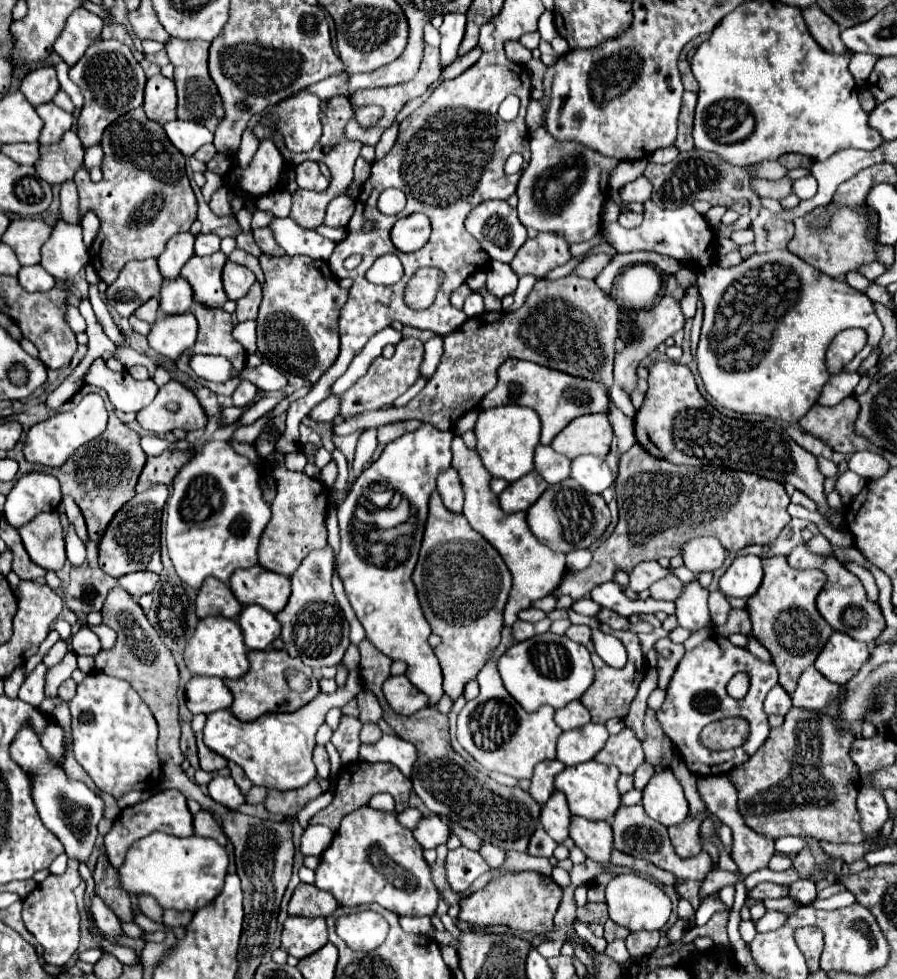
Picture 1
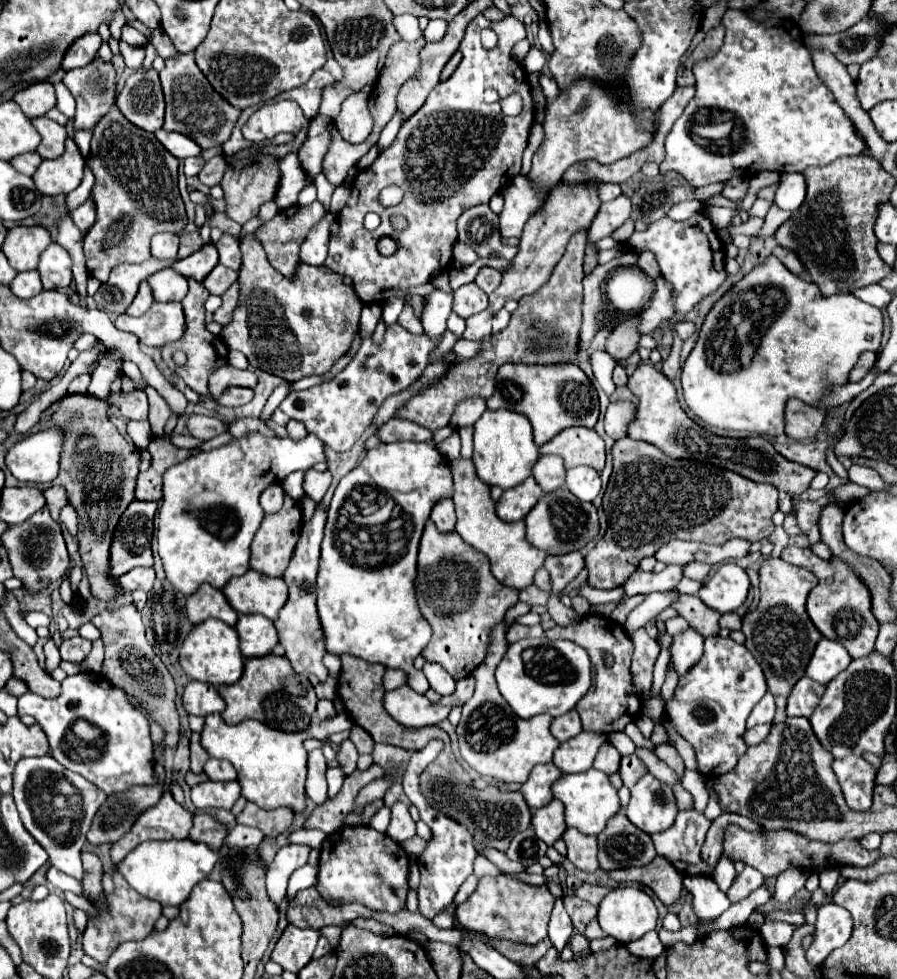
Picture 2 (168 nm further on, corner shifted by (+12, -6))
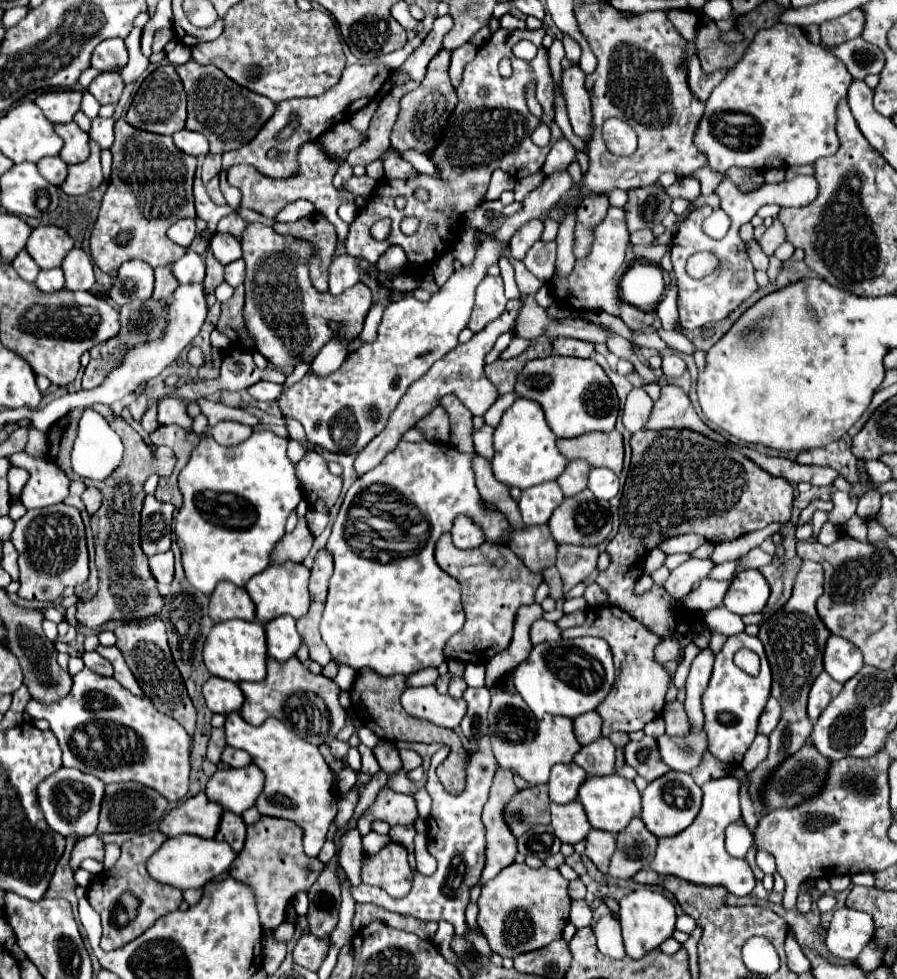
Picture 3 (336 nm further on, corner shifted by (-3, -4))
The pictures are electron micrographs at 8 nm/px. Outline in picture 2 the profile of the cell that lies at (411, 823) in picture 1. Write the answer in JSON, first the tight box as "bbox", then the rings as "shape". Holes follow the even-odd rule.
{"bbox":[369,807,389,833],"shape":[[[381,807],[369,821],[369,827],[373,827],[375,831],[385,833],[385,827],[389,825],[389,807]]]}

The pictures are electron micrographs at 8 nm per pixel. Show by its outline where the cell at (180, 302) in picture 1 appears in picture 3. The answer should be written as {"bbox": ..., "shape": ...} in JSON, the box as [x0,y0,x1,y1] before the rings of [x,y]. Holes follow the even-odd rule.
{"bbox":[172,251,204,285],"shape":[[[188,251],[184,257],[180,257],[172,267],[174,277],[180,285],[188,283],[202,283],[204,281],[204,257],[200,257],[194,251]]]}

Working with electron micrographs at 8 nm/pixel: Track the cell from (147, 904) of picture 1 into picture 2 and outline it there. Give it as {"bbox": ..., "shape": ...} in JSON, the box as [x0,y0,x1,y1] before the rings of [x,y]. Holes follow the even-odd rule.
{"bbox":[83,863,163,963],"shape":[[[113,863],[113,883],[115,883],[113,893],[103,893],[103,897],[105,897],[105,909],[99,909],[99,907],[95,905],[97,917],[89,917],[89,919],[87,919],[87,929],[85,929],[85,933],[83,933],[83,951],[85,951],[85,955],[97,959],[99,963],[105,963],[105,959],[109,959],[109,955],[111,955],[121,943],[133,941],[133,939],[137,939],[137,941],[139,941],[139,939],[145,939],[145,937],[153,931],[153,925],[155,925],[155,921],[161,917],[161,909],[163,909],[161,903],[139,895],[139,893],[131,887],[131,885],[125,881],[125,877],[119,873],[117,863]]]}

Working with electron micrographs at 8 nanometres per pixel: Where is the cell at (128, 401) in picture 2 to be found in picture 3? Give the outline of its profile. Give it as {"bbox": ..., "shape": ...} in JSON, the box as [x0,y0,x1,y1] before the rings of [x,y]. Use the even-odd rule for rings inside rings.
{"bbox":[158,399,192,431],"shape":[[[162,399],[158,405],[158,423],[160,425],[178,425],[186,431],[192,431],[192,418],[187,413],[187,405],[178,399]]]}

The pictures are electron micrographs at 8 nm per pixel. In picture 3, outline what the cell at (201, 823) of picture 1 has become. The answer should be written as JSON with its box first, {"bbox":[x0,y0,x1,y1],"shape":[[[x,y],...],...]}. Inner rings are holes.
{"bbox":[214,811,246,853],"shape":[[[224,811],[214,839],[226,841],[236,853],[240,853],[240,849],[244,847],[244,839],[246,839],[246,823],[242,821],[240,815],[236,815],[232,811]]]}

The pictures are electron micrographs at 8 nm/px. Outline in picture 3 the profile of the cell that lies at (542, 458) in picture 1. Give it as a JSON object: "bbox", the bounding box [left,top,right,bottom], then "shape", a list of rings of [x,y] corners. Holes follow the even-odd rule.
{"bbox":[556,459,590,497],"shape":[[[582,459],[568,461],[564,473],[556,479],[556,483],[560,485],[560,489],[566,497],[572,497],[572,495],[580,493],[582,489],[586,489],[588,471],[590,471],[590,465],[586,461],[582,461]]]}

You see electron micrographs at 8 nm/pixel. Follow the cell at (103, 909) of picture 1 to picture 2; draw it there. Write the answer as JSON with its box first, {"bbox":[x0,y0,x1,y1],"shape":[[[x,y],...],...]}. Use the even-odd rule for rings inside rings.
{"bbox":[13,757,107,881],"shape":[[[31,757],[21,759],[15,767],[13,797],[25,829],[49,853],[51,865],[81,881],[81,847],[91,827],[93,813],[97,813],[107,795],[81,775],[61,767],[53,757]]]}

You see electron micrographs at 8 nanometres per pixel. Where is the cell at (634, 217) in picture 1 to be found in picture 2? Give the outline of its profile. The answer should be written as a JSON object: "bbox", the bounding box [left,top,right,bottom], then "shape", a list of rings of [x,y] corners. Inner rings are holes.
{"bbox":[613,219,635,243],"shape":[[[627,219],[615,233],[613,233],[613,239],[615,241],[619,241],[619,243],[625,243],[629,237],[631,237],[631,233],[633,233],[635,229],[633,229],[633,221],[631,219]]]}

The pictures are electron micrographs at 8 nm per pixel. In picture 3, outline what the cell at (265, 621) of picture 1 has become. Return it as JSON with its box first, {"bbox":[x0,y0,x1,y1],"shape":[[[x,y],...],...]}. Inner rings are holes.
{"bbox":[264,615,302,661],"shape":[[[280,615],[264,625],[266,629],[266,645],[268,645],[268,657],[276,661],[288,661],[298,647],[302,645],[302,637],[296,631],[296,619],[288,615]]]}

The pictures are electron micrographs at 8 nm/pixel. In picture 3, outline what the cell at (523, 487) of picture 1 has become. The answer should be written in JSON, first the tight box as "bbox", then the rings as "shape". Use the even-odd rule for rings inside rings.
{"bbox":[518,481,564,525],"shape":[[[556,481],[540,483],[536,487],[528,487],[522,491],[518,501],[524,525],[542,525],[550,519],[552,511],[562,503],[564,495]]]}

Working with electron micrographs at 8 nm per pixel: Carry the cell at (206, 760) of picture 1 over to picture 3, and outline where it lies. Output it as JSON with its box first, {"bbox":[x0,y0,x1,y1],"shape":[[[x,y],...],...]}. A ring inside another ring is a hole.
{"bbox":[208,729,226,763],"shape":[[[212,729],[212,737],[208,743],[208,761],[212,763],[220,763],[220,755],[226,747],[226,739],[224,739],[224,729]]]}

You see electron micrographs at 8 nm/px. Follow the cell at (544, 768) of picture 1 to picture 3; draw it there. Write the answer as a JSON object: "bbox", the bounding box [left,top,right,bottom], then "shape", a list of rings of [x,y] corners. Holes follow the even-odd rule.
{"bbox":[550,763,586,803],"shape":[[[560,763],[552,767],[550,773],[550,801],[552,803],[570,803],[578,795],[578,787],[584,783],[586,771],[576,763]]]}

